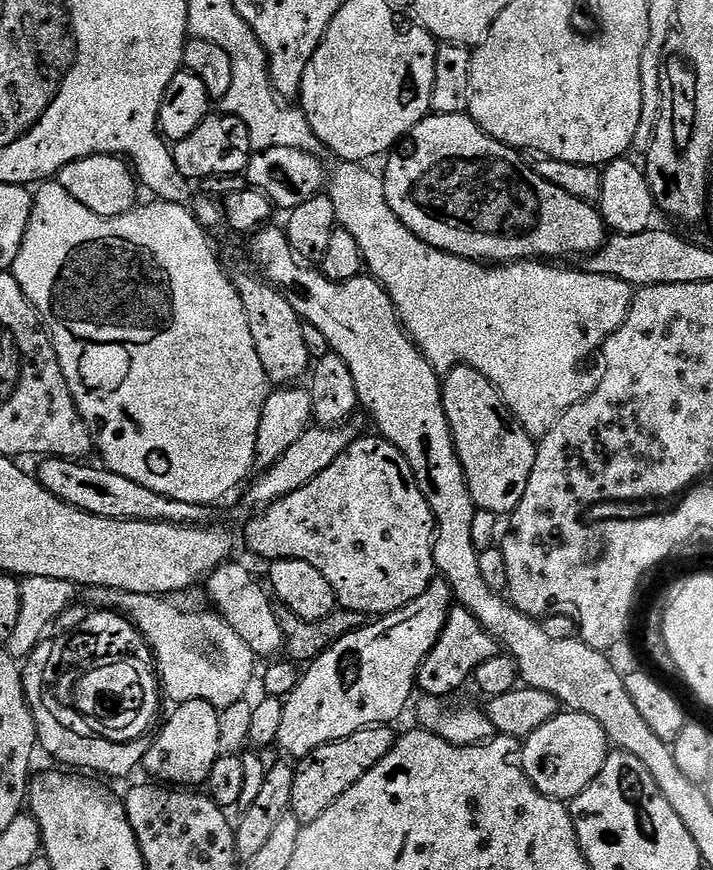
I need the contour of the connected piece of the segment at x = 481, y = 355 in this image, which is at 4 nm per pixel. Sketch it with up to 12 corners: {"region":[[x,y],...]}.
{"region":[[336,162],[337,225],[435,372],[465,364],[533,438],[591,394],[580,369],[631,284],[485,266],[402,226]]}

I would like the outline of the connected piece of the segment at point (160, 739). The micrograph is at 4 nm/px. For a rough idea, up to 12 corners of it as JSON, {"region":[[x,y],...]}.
{"region":[[177,704],[142,765],[168,786],[203,785],[222,755],[221,713]]}

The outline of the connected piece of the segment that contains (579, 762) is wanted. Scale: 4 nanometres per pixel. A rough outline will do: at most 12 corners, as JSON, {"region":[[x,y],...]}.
{"region":[[564,710],[527,736],[538,791],[571,802],[598,778],[608,736]]}

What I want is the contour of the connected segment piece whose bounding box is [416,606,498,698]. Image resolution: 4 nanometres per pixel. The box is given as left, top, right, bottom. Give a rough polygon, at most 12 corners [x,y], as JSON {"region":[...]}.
{"region":[[453,607],[418,670],[424,696],[448,698],[498,655],[470,610]]}

